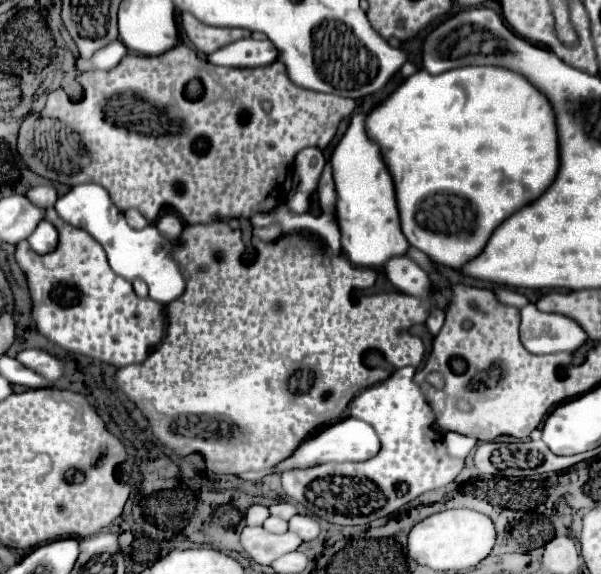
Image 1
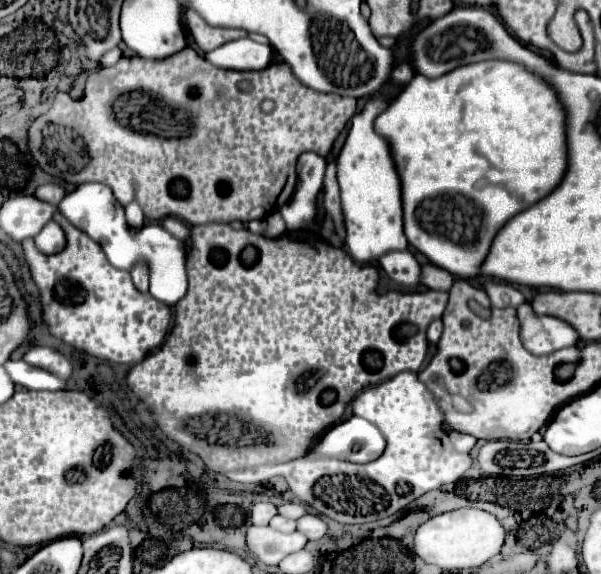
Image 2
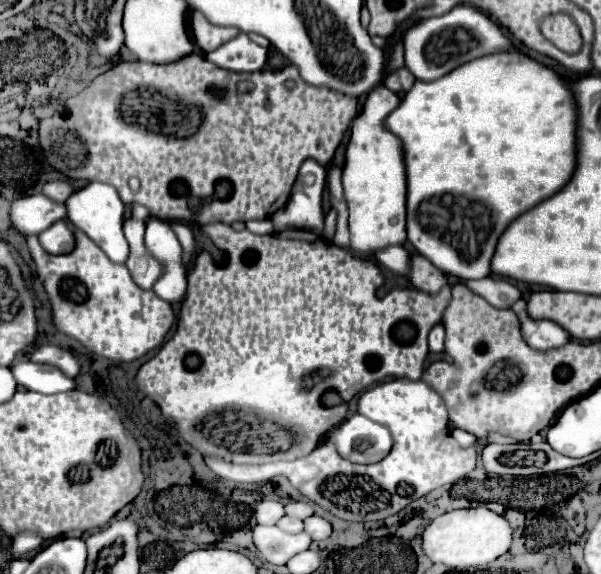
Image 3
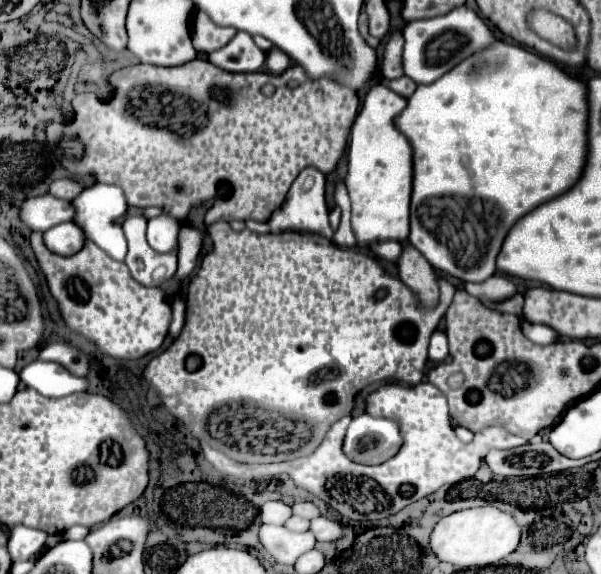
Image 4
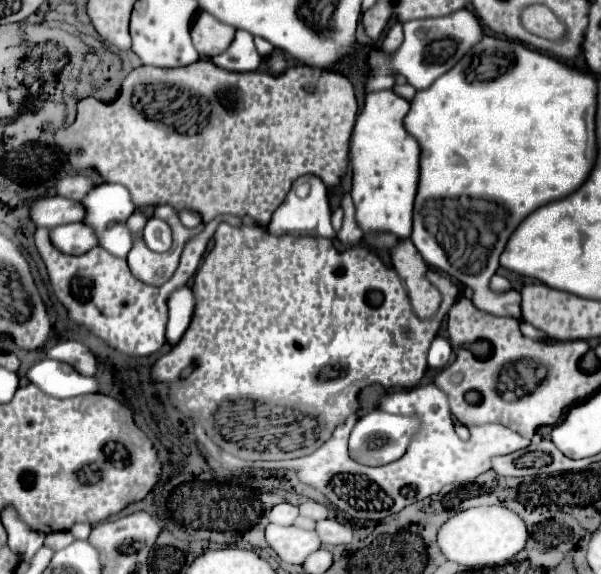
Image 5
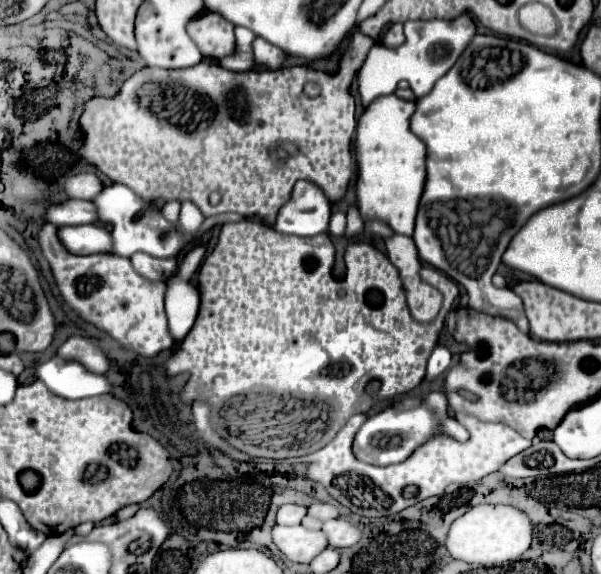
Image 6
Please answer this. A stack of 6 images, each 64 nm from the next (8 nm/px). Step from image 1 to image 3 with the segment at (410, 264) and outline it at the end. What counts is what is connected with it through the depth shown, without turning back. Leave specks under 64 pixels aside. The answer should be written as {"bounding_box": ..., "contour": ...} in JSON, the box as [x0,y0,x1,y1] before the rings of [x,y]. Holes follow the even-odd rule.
{"bounding_box":[376,246,410,276],"contour":[[[388,246],[376,252],[376,260],[380,264],[384,264],[388,270],[392,270],[394,274],[406,276],[408,268],[410,268],[410,254],[404,246]]]}

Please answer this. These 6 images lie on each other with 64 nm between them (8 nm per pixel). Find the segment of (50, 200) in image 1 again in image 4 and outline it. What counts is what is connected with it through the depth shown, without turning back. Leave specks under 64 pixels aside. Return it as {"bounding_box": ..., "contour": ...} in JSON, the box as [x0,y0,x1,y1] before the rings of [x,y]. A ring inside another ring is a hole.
{"bounding_box":[50,178,84,200],"contour":[[[72,178],[56,180],[50,186],[50,194],[56,196],[56,198],[62,198],[62,200],[74,200],[82,190],[84,190],[84,186],[78,180],[72,180]]]}

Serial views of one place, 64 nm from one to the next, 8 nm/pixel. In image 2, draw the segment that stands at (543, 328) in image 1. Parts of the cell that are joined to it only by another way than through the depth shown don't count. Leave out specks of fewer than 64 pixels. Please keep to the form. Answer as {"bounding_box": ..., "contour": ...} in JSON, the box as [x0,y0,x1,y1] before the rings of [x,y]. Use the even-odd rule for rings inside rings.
{"bounding_box":[518,302,578,354],"contour":[[[528,302],[518,306],[518,320],[522,344],[532,354],[550,354],[578,342],[578,332],[570,324],[552,316],[536,316]]]}

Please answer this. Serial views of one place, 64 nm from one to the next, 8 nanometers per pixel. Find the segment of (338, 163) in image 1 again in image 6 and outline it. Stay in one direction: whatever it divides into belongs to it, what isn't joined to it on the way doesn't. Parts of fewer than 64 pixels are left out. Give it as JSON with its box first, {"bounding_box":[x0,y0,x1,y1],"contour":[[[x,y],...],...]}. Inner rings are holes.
{"bounding_box":[356,94,426,236],"contour":[[[396,94],[374,100],[358,120],[356,128],[356,158],[358,158],[358,208],[362,220],[380,218],[392,226],[394,232],[412,236],[420,196],[426,182],[426,144],[410,130],[410,118],[416,112],[416,102],[400,100]]]}

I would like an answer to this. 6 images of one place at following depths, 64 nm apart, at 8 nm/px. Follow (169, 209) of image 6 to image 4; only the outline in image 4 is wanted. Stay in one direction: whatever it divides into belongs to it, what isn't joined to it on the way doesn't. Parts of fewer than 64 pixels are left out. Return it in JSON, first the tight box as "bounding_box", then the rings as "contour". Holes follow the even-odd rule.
{"bounding_box":[124,207,176,286],"contour":[[[150,207],[143,210],[144,216],[130,216],[124,220],[124,234],[128,238],[126,266],[132,278],[144,286],[160,286],[176,272],[176,252],[158,254],[144,240],[144,217],[151,219],[162,214],[162,209]]]}

